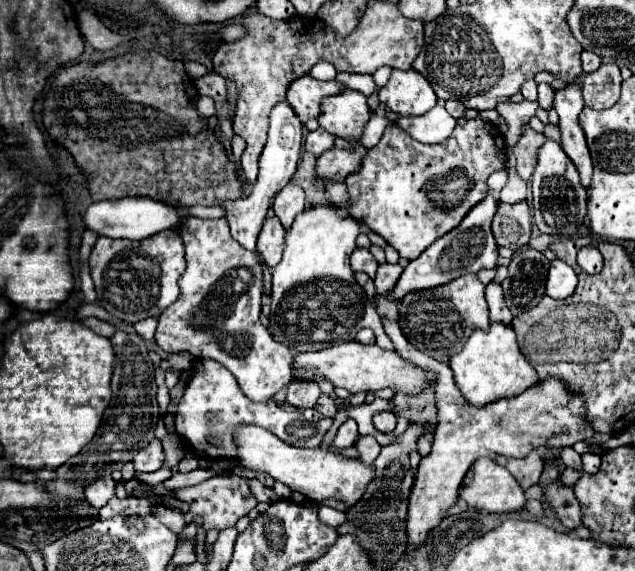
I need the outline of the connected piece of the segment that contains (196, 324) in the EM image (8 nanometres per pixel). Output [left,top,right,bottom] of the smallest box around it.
[155,218,293,402]

